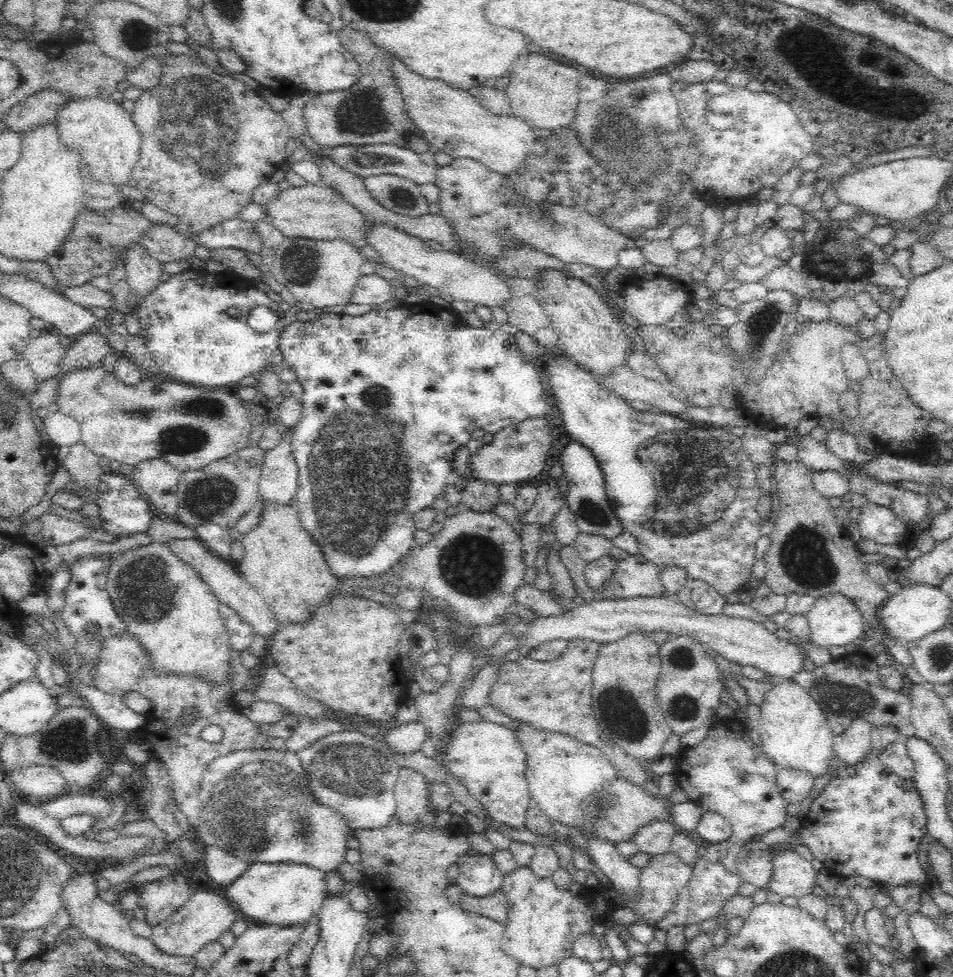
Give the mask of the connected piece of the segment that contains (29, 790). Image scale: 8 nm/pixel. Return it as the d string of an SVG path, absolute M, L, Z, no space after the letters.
M32 765L29 767L11 767L10 776L14 781L16 790L21 792L21 795L26 800L36 801L39 799L47 799L50 796L59 796L67 787L67 780L61 776L57 768L51 765Z

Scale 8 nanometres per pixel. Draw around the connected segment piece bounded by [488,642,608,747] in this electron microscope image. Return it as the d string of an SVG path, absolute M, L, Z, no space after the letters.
M588 642L583 648L568 648L560 658L550 663L531 661L521 657L516 662L505 662L498 671L498 676L489 692L488 702L494 708L501 710L506 716L517 722L525 722L538 730L558 732L571 736L576 740L588 745L604 745L600 725L594 717L594 711L590 702L592 690L592 668L595 664L600 644Z

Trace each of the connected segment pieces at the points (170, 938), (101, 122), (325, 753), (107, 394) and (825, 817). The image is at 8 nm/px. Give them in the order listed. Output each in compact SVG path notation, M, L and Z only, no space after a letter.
M196 892L170 918L153 927L151 939L155 947L164 954L193 957L206 943L217 941L220 935L230 931L240 918L239 912L228 901L228 898L212 892Z
M83 97L69 102L55 118L60 140L80 153L94 180L129 184L132 170L140 160L141 134L131 119L131 113L116 101L101 97Z
M358 731L336 732L313 742L297 755L314 801L336 811L352 830L372 830L390 822L396 810L394 783L400 768L378 739Z
M98 363L96 366L90 368L84 368L82 370L76 370L74 372L68 372L64 374L62 378L58 378L58 386L56 386L56 396L54 396L54 403L58 406L58 411L67 414L74 418L80 425L80 442L82 442L87 450L92 451L98 458L105 456L110 460L116 460L120 464L130 464L130 466L137 465L139 462L145 460L160 459L165 463L172 465L180 472L187 470L198 470L208 466L210 462L220 460L236 450L240 450L250 446L249 436L252 430L254 430L253 421L255 410L248 409L245 405L246 402L241 400L239 396L232 389L216 388L216 390L208 390L208 388L196 388L199 385L192 385L187 383L178 382L157 382L149 377L145 376L144 379L136 384L126 384L120 378L117 377L115 371L107 371L104 364Z
M871 751L854 762L854 766L840 764L834 776L824 790L814 799L799 830L790 836L790 841L776 843L768 846L770 857L774 858L782 851L791 850L792 846L803 844L810 848L816 860L820 860L827 872L846 875L863 876L873 880L876 884L889 886L904 886L926 884L926 871L920 867L918 861L918 844L920 838L928 832L926 828L926 815L924 803L918 795L912 779L900 778Z

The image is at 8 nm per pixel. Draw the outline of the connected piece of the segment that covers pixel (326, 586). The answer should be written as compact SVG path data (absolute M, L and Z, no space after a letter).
M263 499L261 504L260 523L239 537L246 551L239 562L239 576L263 596L280 623L306 622L322 603L322 598L334 592L339 580L332 575L320 546L304 531L294 501L276 504Z

